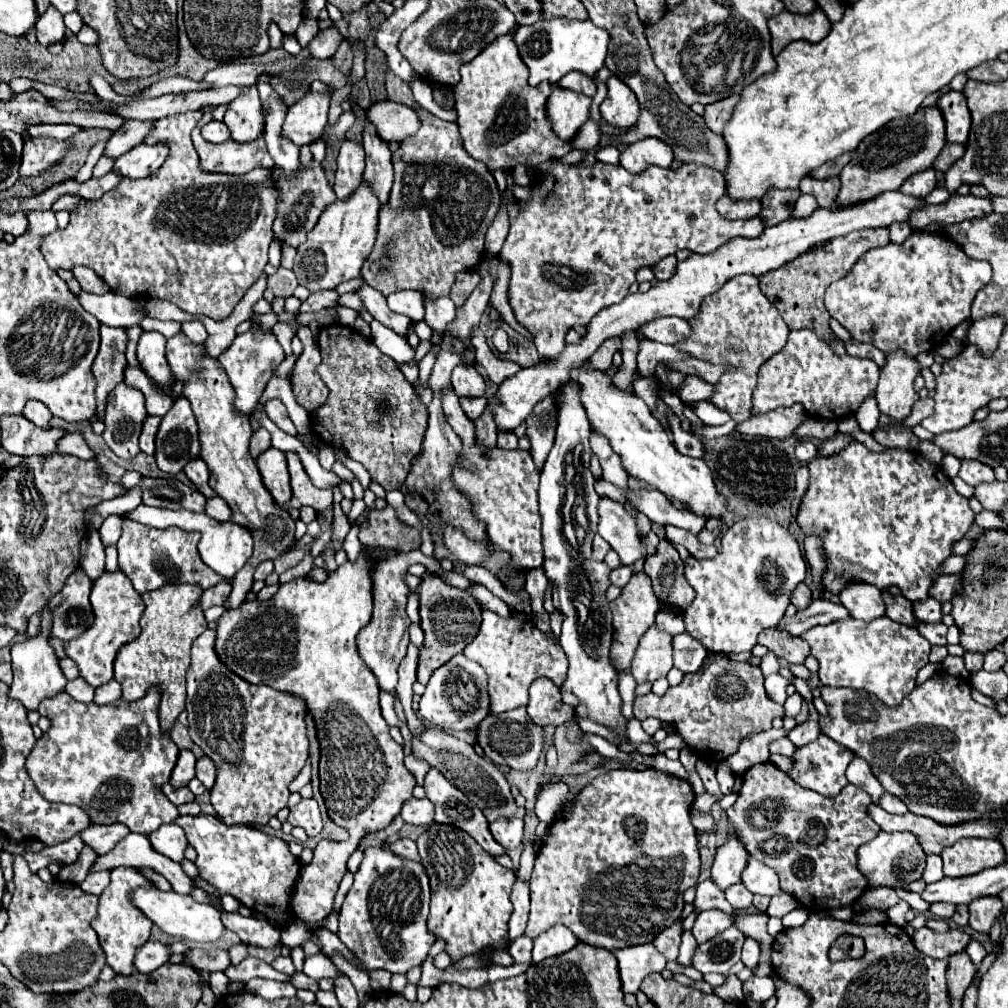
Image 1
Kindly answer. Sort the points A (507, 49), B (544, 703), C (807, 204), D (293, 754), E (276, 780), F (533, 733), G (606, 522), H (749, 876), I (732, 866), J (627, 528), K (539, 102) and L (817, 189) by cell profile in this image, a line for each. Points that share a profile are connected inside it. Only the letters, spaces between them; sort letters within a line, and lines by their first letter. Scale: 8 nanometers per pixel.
A K
B
C
D E
F
G J
H
I
L

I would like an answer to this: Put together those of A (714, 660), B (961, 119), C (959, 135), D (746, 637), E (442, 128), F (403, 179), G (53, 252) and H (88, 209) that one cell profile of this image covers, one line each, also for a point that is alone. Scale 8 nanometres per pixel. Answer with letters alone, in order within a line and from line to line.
A
B C
D
E F
G H

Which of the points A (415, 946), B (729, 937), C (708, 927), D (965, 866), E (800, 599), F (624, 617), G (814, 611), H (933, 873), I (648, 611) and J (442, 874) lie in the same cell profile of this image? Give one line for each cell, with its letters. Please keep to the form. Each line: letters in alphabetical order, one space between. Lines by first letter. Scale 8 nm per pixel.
A
B
C
D
E
F I
G
H
J

